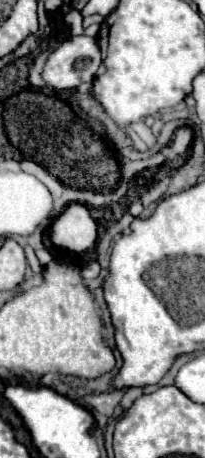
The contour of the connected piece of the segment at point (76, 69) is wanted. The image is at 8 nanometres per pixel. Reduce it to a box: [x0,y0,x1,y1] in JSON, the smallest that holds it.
[43,37,103,91]

